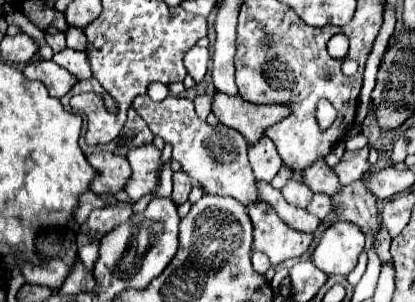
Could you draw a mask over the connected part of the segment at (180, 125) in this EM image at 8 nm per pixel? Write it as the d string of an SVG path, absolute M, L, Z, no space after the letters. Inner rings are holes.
M140 95L132 101L132 107L148 123L148 127L154 135L172 143L172 147L174 147L172 159L180 161L182 169L194 181L198 181L206 193L230 195L244 205L258 199L256 179L254 179L254 173L252 173L248 157L246 157L248 143L236 129L230 129L220 123L216 127L212 127L206 121L200 121L194 111L194 103L186 97L168 95L164 101L154 103L148 95Z

